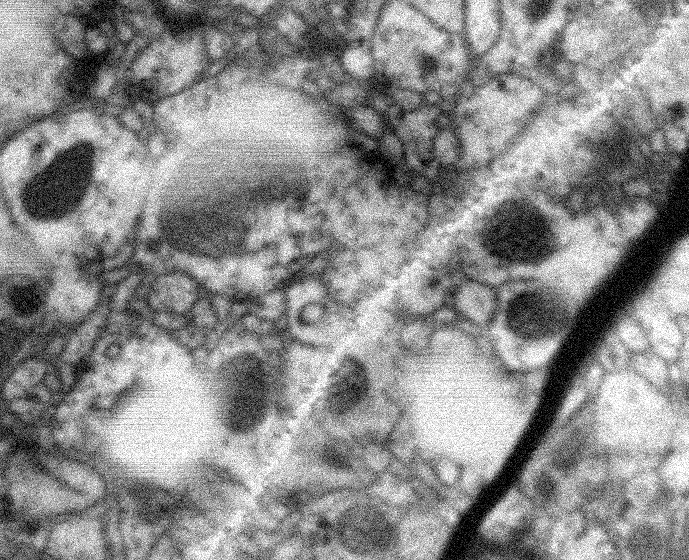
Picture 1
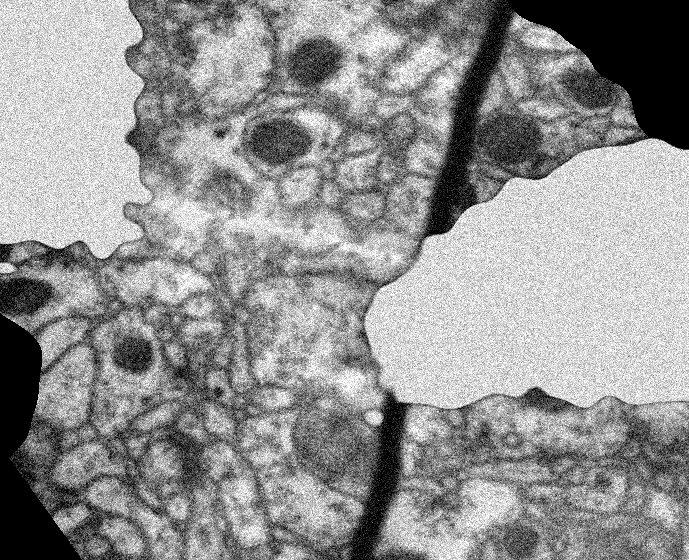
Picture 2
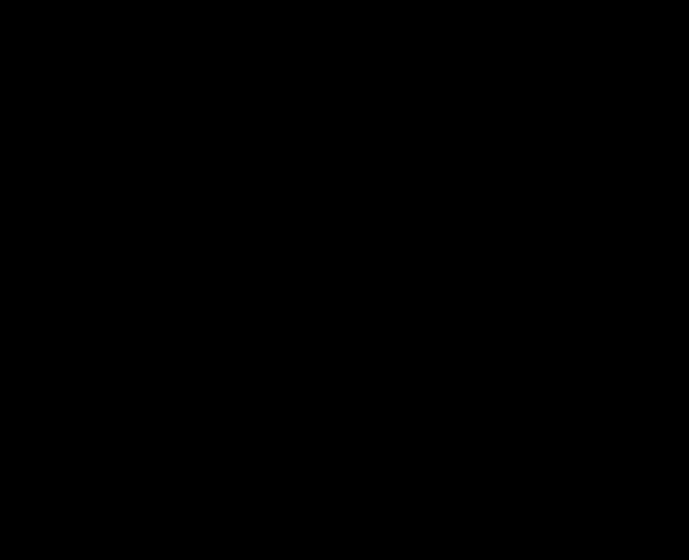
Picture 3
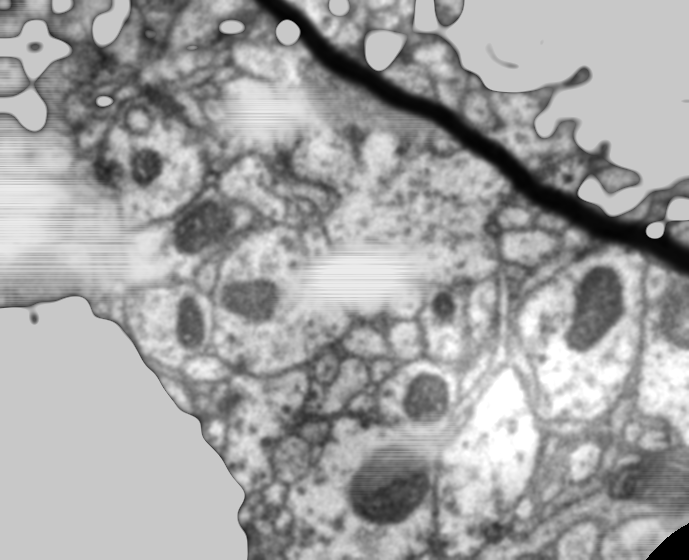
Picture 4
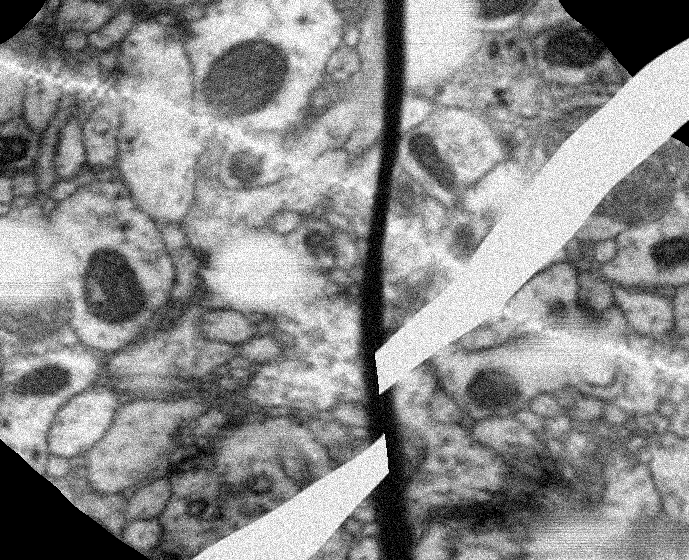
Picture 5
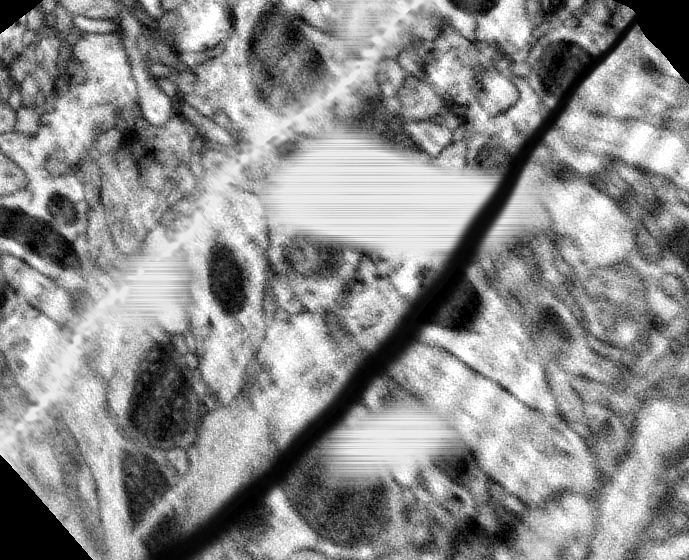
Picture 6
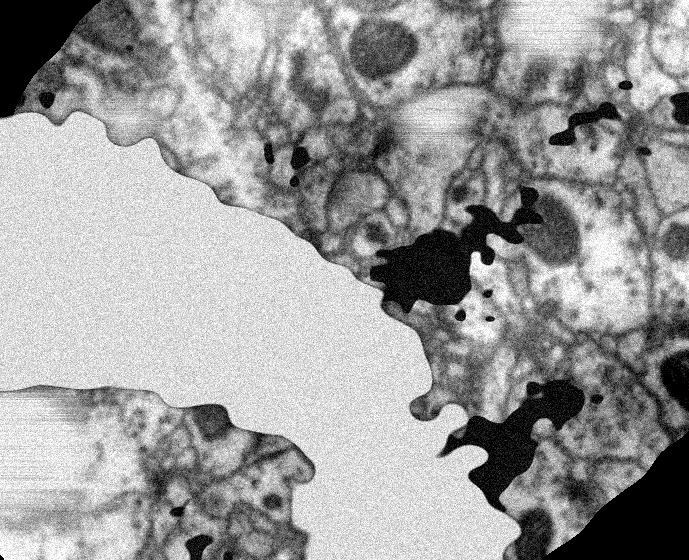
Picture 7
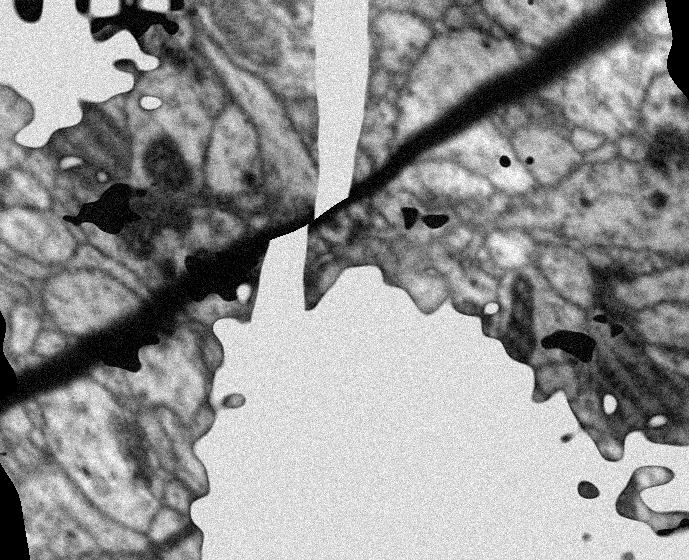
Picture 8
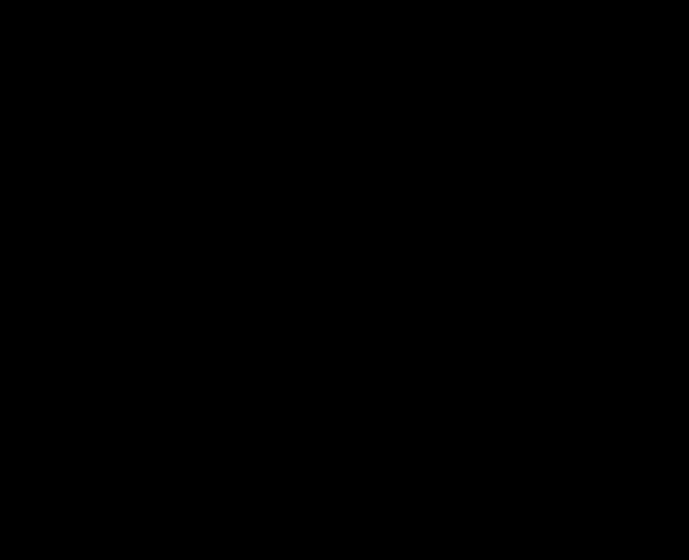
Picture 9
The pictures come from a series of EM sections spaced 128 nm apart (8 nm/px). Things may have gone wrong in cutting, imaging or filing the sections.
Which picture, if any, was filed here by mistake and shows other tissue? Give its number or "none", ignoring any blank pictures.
6

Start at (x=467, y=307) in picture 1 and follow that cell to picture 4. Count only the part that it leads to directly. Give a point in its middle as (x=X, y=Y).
(x=406, y=340)

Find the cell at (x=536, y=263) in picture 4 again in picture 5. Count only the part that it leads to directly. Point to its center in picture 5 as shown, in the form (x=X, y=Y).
(x=229, y=324)

